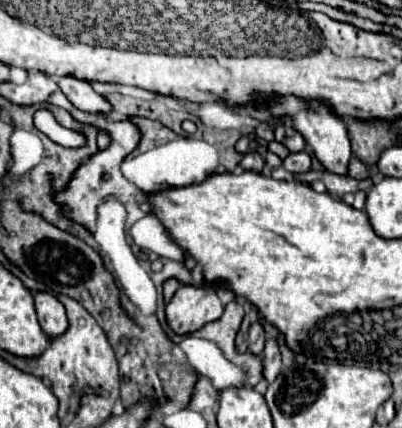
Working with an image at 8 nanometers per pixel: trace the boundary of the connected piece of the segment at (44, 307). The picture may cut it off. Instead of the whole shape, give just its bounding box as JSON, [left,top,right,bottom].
[34,291,68,337]

